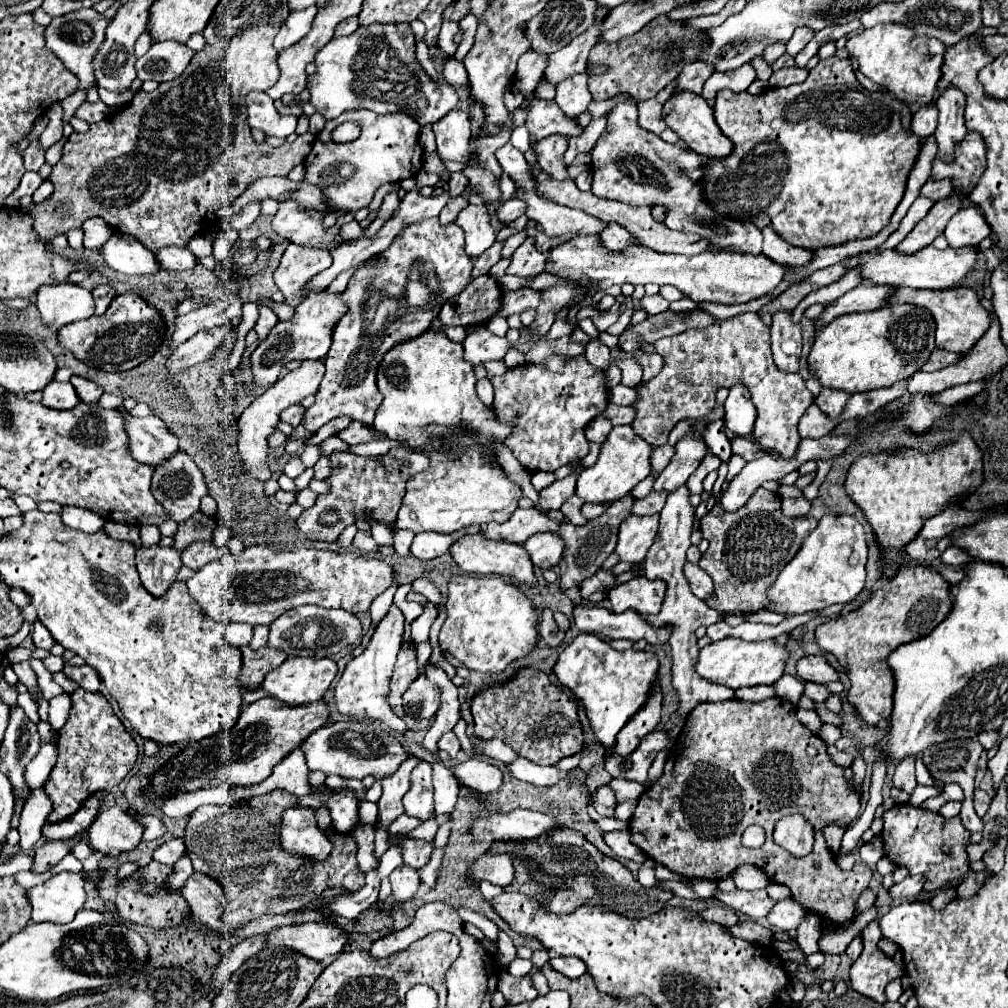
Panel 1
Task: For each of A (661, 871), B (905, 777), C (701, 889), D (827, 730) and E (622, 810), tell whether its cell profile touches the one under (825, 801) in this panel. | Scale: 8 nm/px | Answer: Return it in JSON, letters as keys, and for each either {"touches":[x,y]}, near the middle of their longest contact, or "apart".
{"A":{"touches":[670,869]},"B":"apart","C":{"touches":[702,877]},"D":{"touches":[822,740]},"E":{"touches":[634,810]}}

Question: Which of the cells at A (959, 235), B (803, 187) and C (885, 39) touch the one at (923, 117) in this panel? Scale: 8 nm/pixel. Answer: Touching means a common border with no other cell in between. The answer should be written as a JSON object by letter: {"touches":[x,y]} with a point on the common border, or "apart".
{"A":"apart","B":{"touches":[910,128]},"C":{"touches":[922,106]}}

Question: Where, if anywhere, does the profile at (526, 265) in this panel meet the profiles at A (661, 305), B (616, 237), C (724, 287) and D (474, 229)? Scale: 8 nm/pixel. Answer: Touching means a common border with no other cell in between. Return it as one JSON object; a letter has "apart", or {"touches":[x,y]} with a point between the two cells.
{"A":"apart","B":"apart","C":{"touches":[545,262]},"D":"apart"}

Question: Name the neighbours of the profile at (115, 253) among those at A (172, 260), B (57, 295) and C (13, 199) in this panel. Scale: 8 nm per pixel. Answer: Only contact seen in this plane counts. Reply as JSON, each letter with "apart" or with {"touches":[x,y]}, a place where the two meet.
{"A":{"touches":[156,260]},"B":"apart","C":"apart"}

